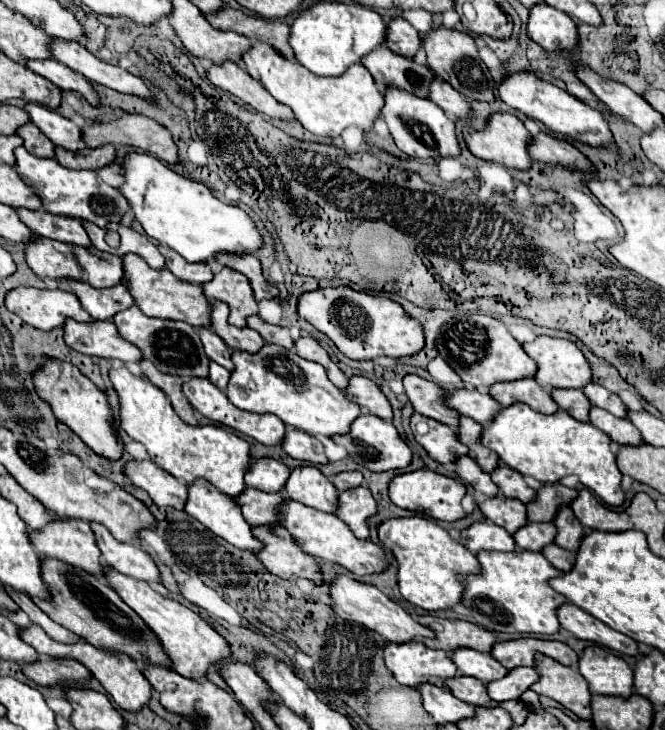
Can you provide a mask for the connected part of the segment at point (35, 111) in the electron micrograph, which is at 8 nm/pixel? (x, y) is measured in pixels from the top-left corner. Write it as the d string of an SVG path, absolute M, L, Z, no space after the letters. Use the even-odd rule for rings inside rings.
M29 103L25 107L31 121L57 145L67 151L79 151L81 147L81 127L71 119L61 117L57 111L51 111L39 103Z

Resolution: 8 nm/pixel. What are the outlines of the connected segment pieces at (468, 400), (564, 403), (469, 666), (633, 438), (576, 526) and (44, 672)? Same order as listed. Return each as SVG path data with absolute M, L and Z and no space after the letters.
M457 389L449 393L447 403L455 407L461 415L467 415L475 421L491 423L495 415L503 409L489 393L479 393L477 389Z
M553 389L551 397L563 411L567 411L577 421L589 421L591 401L581 389Z
M459 649L453 653L451 659L461 673L481 679L483 683L491 683L507 675L507 669L497 659L493 659L489 653L481 653L473 649Z
M599 407L591 409L591 425L611 435L617 445L641 445L643 437L629 419L619 419Z
M561 507L557 517L555 517L555 527L557 527L557 537L555 543L567 551L579 551L579 543L585 535L585 527L575 519L575 515L571 513L571 521L569 521L569 507Z
M39 657L39 663L27 663L27 667L21 667L23 673L39 683L39 685L53 685L53 683L71 683L81 677L89 677L91 673L79 665L75 659L43 659Z

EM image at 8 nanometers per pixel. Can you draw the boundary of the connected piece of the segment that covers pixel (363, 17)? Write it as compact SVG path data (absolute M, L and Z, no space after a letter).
M319 1L297 13L291 25L289 43L295 59L315 75L341 75L351 63L361 61L373 47L385 43L387 23L379 13L363 5L345 5L335 1Z

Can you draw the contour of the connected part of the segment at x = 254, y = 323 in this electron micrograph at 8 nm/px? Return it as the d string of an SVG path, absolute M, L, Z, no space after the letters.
M257 315L249 317L249 319L247 319L247 325L249 325L251 329L255 329L267 343L275 343L275 345L281 345L281 347L287 347L287 349L293 349L293 345L295 345L295 341L291 339L287 327L269 325L269 323L265 323L261 317L257 317Z

